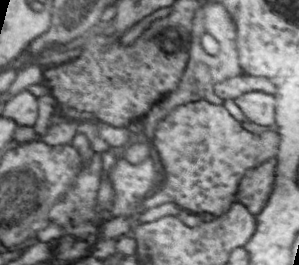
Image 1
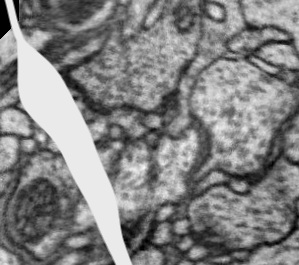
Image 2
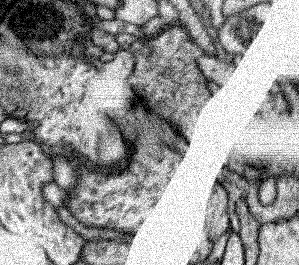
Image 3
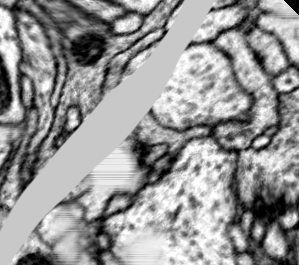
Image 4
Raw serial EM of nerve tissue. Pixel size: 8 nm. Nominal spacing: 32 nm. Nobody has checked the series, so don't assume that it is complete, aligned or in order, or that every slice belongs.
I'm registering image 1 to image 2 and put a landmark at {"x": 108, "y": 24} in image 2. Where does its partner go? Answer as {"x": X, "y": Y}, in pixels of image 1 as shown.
{"x": 88, "y": 36}

